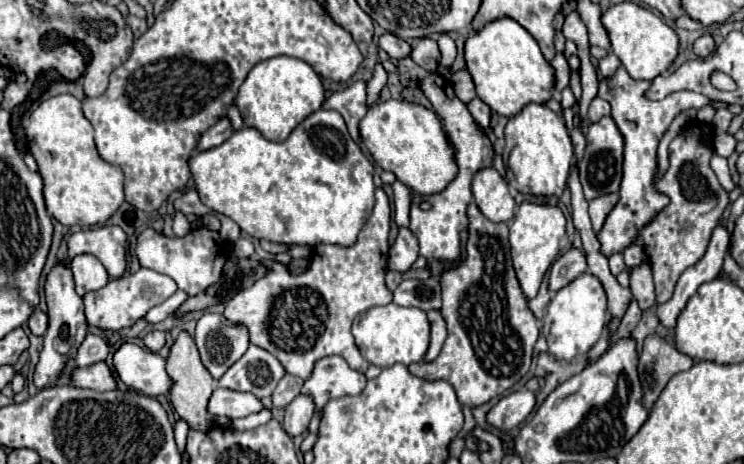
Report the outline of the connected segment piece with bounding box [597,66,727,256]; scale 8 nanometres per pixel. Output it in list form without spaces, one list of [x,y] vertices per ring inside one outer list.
[[[623,66],[615,70],[613,76],[603,78],[599,82],[599,98],[607,100],[611,104],[611,116],[615,124],[619,126],[623,138],[625,138],[625,162],[623,162],[623,182],[619,192],[619,202],[613,208],[613,212],[607,216],[603,230],[599,232],[601,250],[603,254],[611,256],[615,252],[623,252],[631,240],[635,238],[635,230],[629,228],[629,224],[635,224],[637,228],[643,228],[661,208],[667,206],[667,196],[659,194],[655,190],[655,170],[657,170],[657,146],[673,118],[689,108],[699,110],[705,104],[713,104],[715,108],[727,108],[723,102],[715,102],[703,94],[697,92],[671,92],[671,96],[665,96],[663,100],[647,100],[647,82],[633,80]]]

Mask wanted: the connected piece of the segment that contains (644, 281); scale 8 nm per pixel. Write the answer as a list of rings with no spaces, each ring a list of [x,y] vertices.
[[[639,264],[629,272],[631,278],[631,292],[641,306],[641,310],[647,310],[655,304],[655,288],[653,288],[653,278],[651,278],[651,268],[649,264]]]

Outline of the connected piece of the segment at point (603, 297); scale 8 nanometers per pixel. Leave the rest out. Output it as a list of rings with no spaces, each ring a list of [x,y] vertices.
[[[585,272],[577,276],[573,282],[557,290],[547,306],[543,336],[549,344],[549,354],[557,360],[573,360],[579,354],[585,354],[601,336],[603,326],[607,322],[607,294],[597,276]]]

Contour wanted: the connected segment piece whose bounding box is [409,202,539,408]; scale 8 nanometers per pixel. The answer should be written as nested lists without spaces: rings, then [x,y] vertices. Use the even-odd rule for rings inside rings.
[[[475,202],[467,208],[469,216],[469,238],[467,238],[467,256],[457,264],[447,268],[441,274],[441,296],[443,296],[443,308],[441,314],[447,322],[447,340],[433,362],[417,362],[411,364],[409,370],[425,380],[447,380],[455,392],[461,404],[467,406],[479,406],[489,402],[491,398],[503,394],[507,388],[511,388],[517,380],[521,380],[531,366],[533,346],[539,336],[535,316],[527,308],[527,298],[523,296],[515,270],[511,266],[511,254],[509,254],[509,242],[507,242],[507,224],[495,224],[487,220]]]

